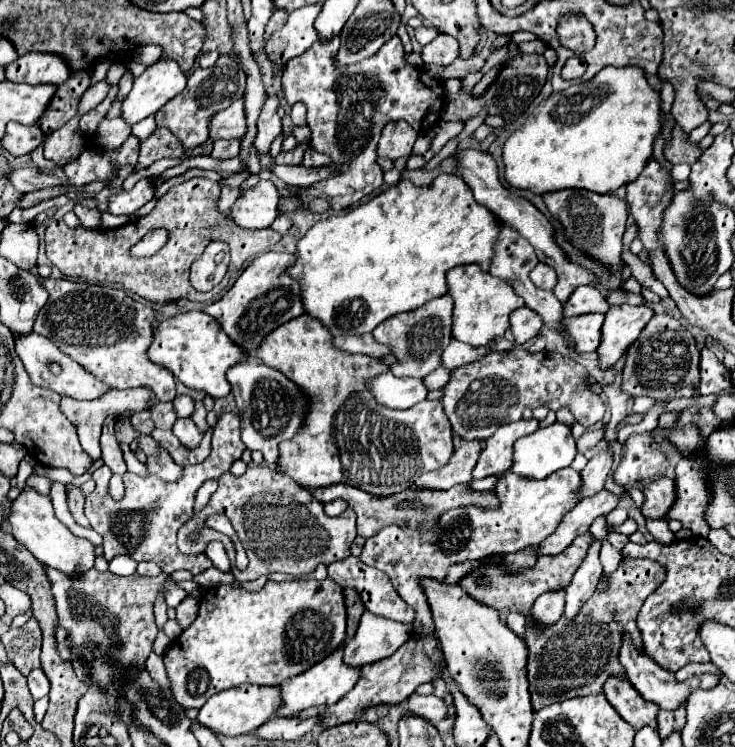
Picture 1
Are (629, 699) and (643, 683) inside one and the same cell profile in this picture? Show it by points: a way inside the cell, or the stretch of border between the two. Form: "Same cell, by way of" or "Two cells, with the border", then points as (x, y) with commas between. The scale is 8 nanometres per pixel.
Two cells, with the border (627, 678), (629, 684), (632, 684), (633, 688), (636, 689), (636, 691), (646, 701), (651, 701), (653, 704), (656, 704), (659, 710)

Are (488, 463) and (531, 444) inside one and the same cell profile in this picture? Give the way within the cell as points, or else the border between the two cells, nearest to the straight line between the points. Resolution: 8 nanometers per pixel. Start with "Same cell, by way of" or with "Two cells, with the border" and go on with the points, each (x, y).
Two cells, with the border (509, 472), (513, 463), (513, 450), (516, 441), (526, 435), (531, 435), (536, 429), (539, 429)

